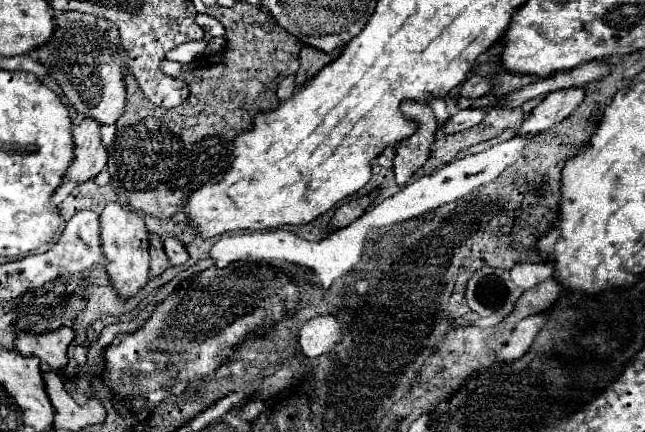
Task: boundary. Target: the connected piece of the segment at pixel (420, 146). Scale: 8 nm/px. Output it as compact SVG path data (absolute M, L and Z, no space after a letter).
M403 102L401 110L405 116L413 116L413 120L419 122L419 132L395 146L397 156L393 160L393 170L397 186L403 186L427 162L437 132L437 118L433 118L435 114L427 104Z

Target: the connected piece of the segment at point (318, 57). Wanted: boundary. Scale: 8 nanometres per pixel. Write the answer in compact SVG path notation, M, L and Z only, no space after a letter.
M303 46L301 54L299 54L299 72L297 72L297 86L303 86L307 80L311 80L323 66L327 66L329 62L333 62L339 56L341 48L333 50L333 52L321 52L317 48L311 46Z

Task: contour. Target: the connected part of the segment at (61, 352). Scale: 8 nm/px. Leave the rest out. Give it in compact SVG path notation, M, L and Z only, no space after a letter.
M61 328L57 332L31 334L19 332L15 340L15 350L25 356L41 358L43 372L61 372L67 368L67 348L75 340L73 328Z

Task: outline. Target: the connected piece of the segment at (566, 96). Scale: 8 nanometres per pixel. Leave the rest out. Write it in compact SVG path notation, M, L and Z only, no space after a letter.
M569 88L547 94L543 102L529 114L527 120L515 130L515 136L529 136L537 132L547 132L549 128L557 126L565 118L573 114L573 110L583 102L585 90L583 88Z

